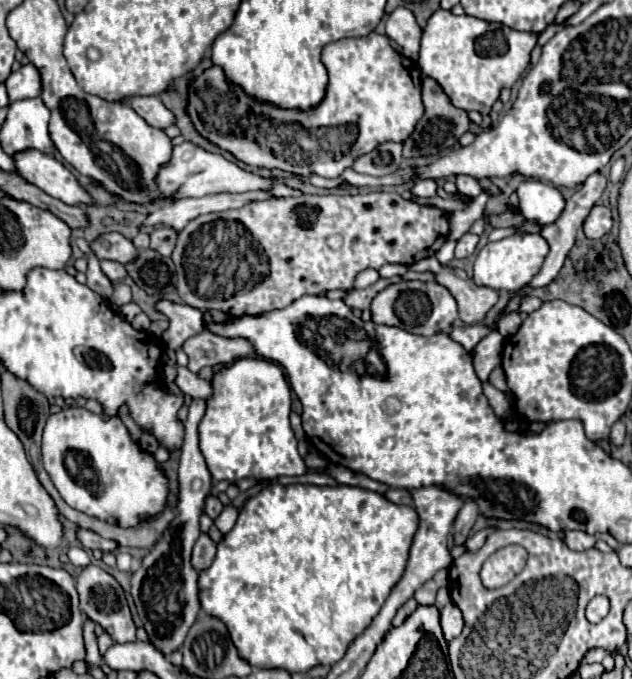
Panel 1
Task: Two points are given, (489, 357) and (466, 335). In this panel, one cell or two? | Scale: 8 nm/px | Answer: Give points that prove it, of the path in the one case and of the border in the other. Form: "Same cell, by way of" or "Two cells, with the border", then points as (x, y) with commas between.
Two cells, with the border (471, 353), (478, 345), (478, 342), (481, 342), (488, 336), (492, 327)

